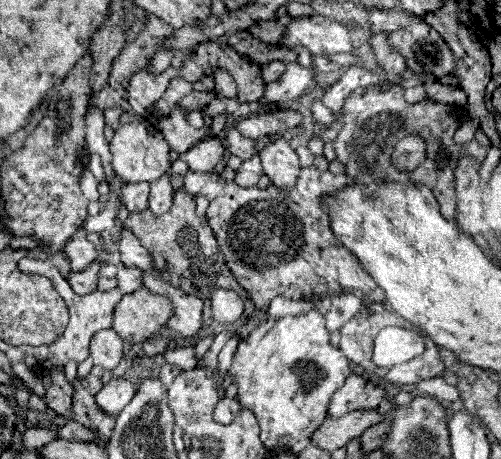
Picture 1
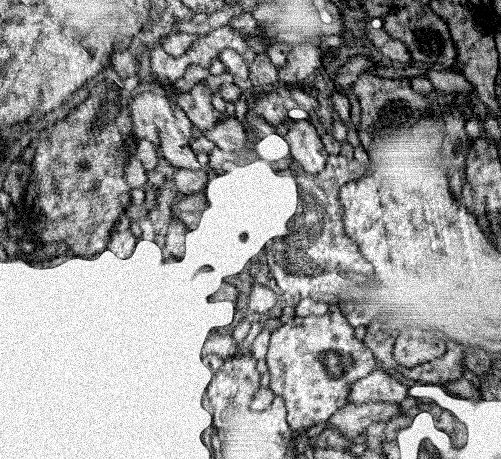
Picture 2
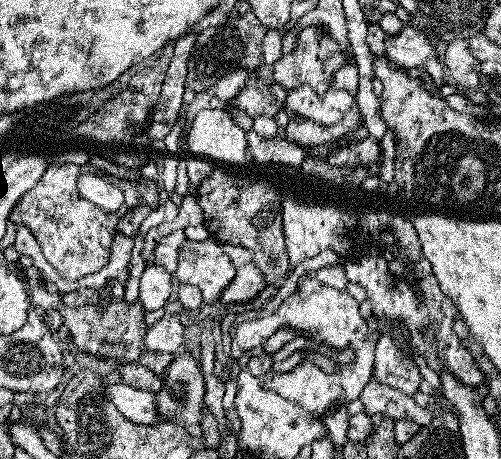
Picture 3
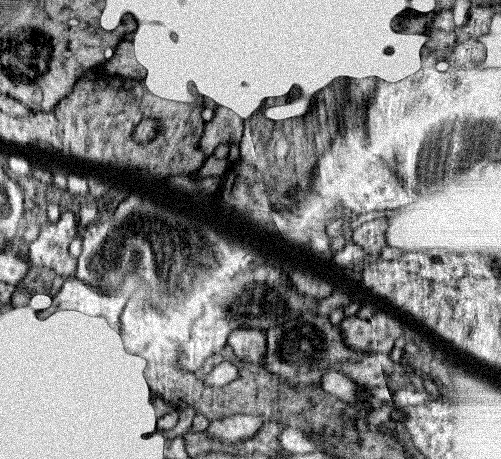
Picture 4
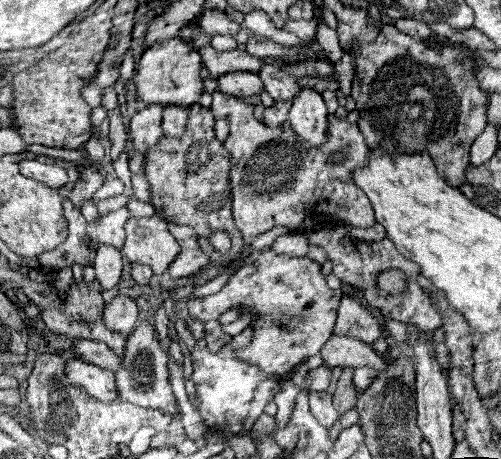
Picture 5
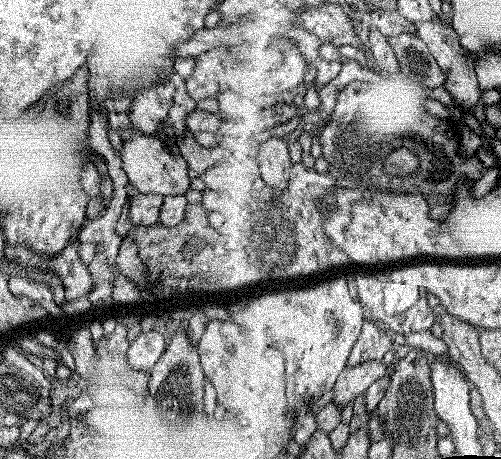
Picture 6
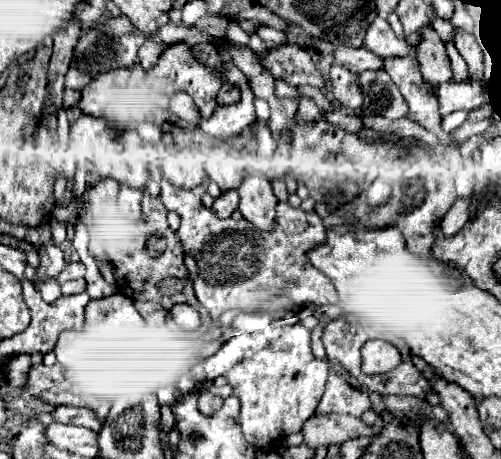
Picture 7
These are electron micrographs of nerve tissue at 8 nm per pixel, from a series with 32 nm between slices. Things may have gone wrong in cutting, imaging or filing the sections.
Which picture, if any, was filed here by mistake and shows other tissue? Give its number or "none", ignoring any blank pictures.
4

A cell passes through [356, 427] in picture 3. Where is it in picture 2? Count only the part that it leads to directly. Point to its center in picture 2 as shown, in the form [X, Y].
[330, 438]

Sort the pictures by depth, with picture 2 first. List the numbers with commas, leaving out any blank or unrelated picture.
2, 1, 6, 7, 5, 3

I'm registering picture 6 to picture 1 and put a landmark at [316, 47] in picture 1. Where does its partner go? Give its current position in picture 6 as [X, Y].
[321, 34]

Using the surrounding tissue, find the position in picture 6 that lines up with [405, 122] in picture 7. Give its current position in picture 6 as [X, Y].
[445, 93]

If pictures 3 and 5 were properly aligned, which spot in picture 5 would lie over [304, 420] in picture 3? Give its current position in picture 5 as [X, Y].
[267, 381]

